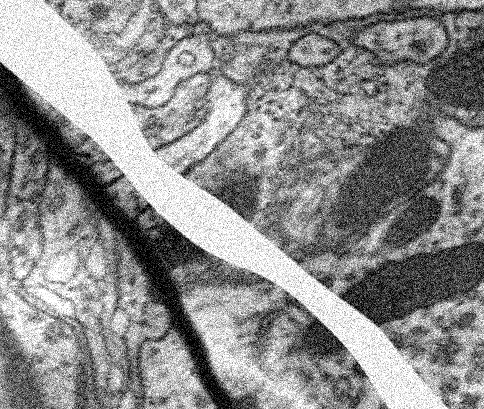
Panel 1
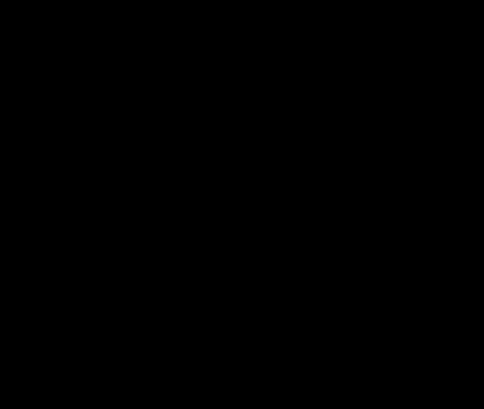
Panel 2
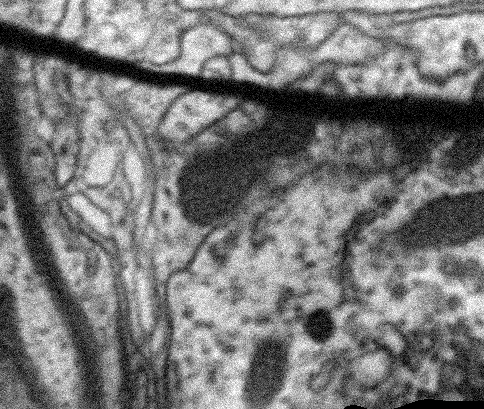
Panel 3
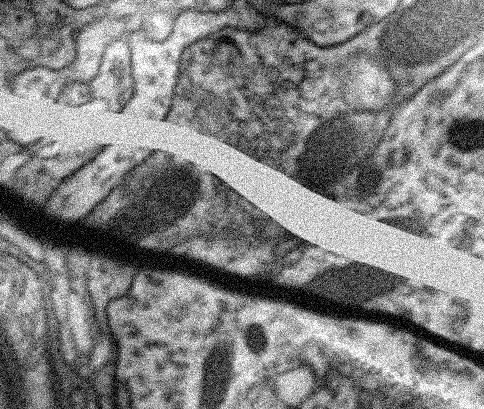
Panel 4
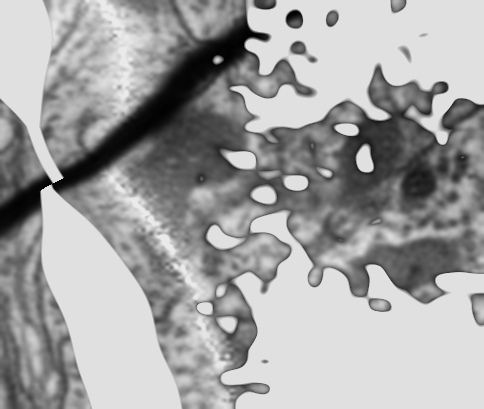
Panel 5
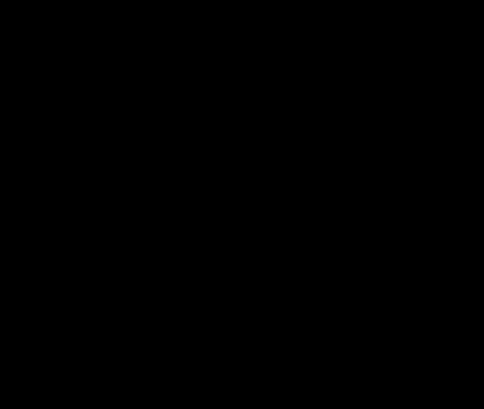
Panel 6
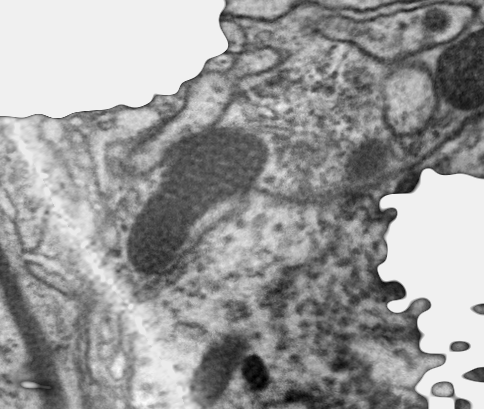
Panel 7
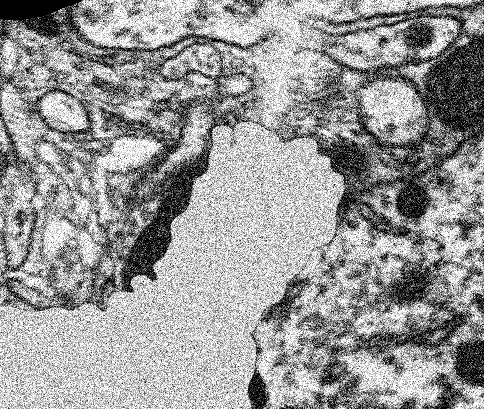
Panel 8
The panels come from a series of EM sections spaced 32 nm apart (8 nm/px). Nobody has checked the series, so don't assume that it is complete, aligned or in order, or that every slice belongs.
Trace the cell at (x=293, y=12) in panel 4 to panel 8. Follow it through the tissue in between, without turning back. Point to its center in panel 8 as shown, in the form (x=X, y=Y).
(x=413, y=39)

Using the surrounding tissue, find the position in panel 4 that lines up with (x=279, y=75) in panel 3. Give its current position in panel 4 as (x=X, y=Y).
(x=177, y=40)

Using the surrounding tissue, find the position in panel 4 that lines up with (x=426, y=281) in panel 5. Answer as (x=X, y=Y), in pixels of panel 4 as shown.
(x=375, y=293)

